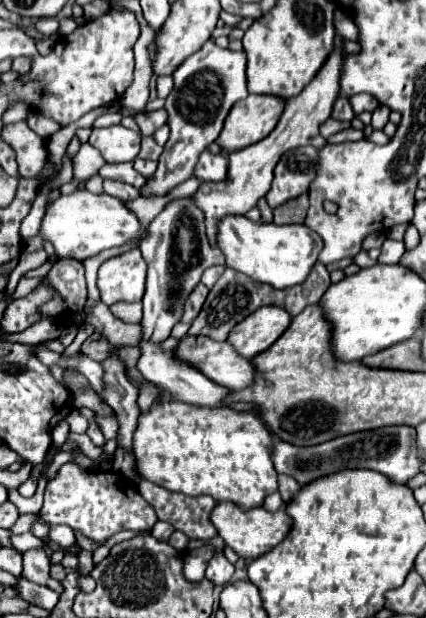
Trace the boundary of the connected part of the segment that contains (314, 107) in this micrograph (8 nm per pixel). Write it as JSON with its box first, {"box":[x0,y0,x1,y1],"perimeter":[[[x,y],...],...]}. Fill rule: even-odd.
{"box":[195,34,345,244],"perimeter":[[[337,34],[333,54],[329,54],[329,58],[325,60],[325,66],[321,66],[321,70],[315,74],[315,78],[309,82],[309,86],[305,86],[305,90],[301,90],[299,96],[289,98],[275,130],[267,138],[259,140],[257,144],[251,144],[243,150],[229,154],[229,170],[227,170],[227,180],[223,184],[203,182],[199,186],[199,190],[195,192],[195,202],[205,212],[205,226],[207,226],[207,236],[209,236],[211,244],[215,244],[217,222],[221,220],[221,216],[247,214],[257,204],[257,200],[267,194],[267,190],[271,188],[275,164],[279,162],[283,152],[297,148],[297,146],[307,146],[307,144],[311,144],[315,148],[323,148],[327,144],[327,140],[321,138],[321,134],[319,134],[319,126],[325,122],[325,118],[331,116],[333,104],[339,98],[337,90],[341,90],[339,82],[341,82],[343,62],[345,62],[343,38]]]}

